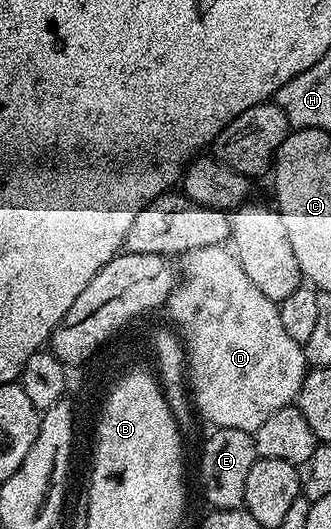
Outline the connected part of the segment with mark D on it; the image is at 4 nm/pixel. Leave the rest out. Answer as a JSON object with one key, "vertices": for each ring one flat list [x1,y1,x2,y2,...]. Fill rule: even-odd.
{"vertices":[[225,245,188,249,180,254,179,280,169,293,168,320,185,349,187,385,196,412,219,429,242,429,253,433,275,411,296,402,307,372,305,350,283,328,278,302,267,299,239,263,236,253]]}

